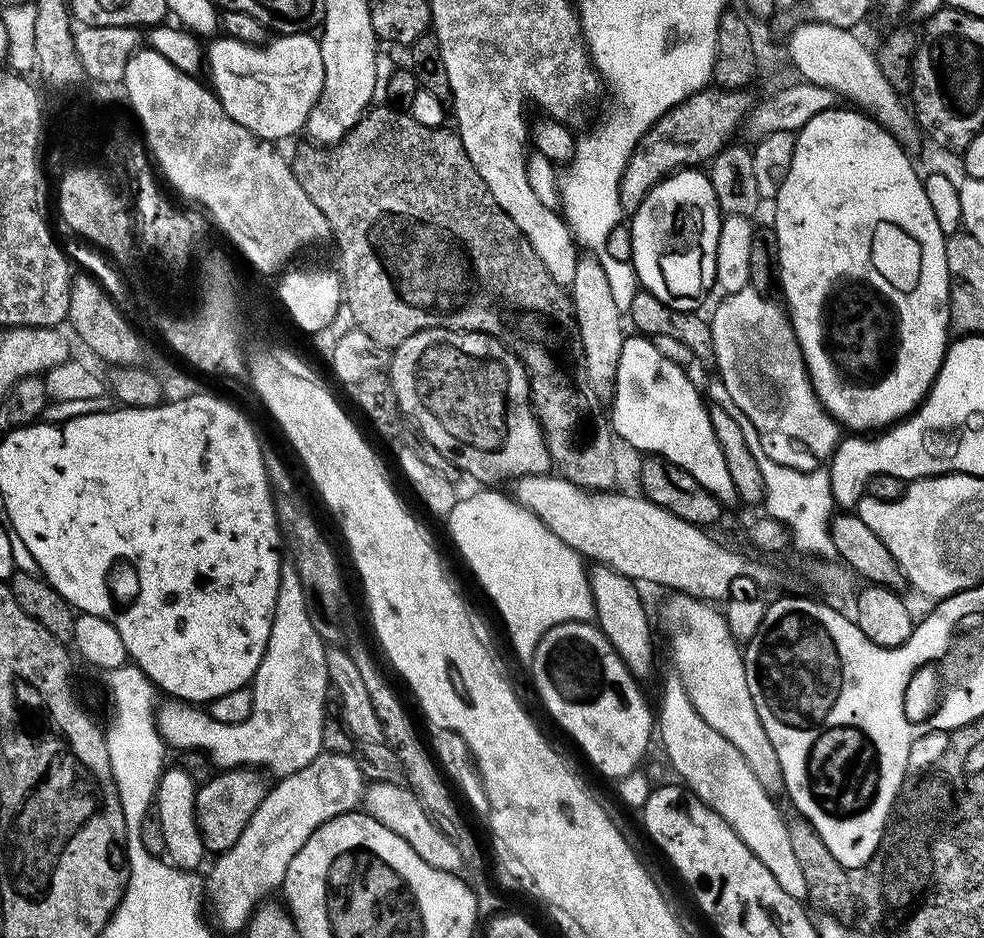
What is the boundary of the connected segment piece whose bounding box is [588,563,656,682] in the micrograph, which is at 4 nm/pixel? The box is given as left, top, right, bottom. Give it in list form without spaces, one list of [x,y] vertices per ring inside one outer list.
[[[598,563],[591,565],[588,581],[594,598],[595,627],[608,639],[610,646],[614,646],[614,650],[637,681],[644,682],[656,664],[656,650],[652,646],[652,624],[648,621],[648,608],[636,589],[639,588],[637,581]]]

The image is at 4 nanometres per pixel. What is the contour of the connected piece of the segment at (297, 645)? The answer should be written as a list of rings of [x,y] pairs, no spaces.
[[[291,562],[281,563],[280,593],[274,606],[270,638],[262,662],[250,681],[253,698],[252,713],[240,724],[226,725],[219,724],[209,716],[207,711],[196,706],[168,708],[164,712],[168,721],[165,724],[163,721],[162,724],[162,732],[167,743],[171,747],[173,744],[174,747],[180,748],[179,750],[206,752],[212,758],[220,755],[225,760],[225,765],[228,766],[259,766],[261,769],[269,768],[272,772],[281,771],[280,773],[283,773],[285,769],[288,772],[296,772],[302,766],[311,762],[315,756],[319,756],[322,751],[320,743],[322,742],[322,726],[324,725],[324,706],[326,697],[330,692],[328,667],[324,657],[325,651],[324,641],[320,639],[320,635],[316,633],[314,626],[310,626],[310,614],[306,610],[306,598],[296,568]]]

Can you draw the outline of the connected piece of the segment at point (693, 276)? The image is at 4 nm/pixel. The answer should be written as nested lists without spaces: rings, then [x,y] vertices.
[[[685,168],[658,181],[650,190],[650,194],[646,194],[642,206],[638,206],[638,210],[630,216],[631,263],[635,267],[639,287],[676,311],[696,312],[700,308],[699,304],[707,298],[712,283],[717,283],[718,280],[717,252],[721,219],[722,211],[715,196],[711,175],[707,171]]]

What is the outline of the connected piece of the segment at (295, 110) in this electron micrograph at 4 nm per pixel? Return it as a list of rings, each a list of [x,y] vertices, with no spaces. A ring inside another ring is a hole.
[[[295,32],[289,36],[280,34],[275,38],[277,40],[269,39],[263,46],[221,38],[222,40],[216,40],[206,48],[206,70],[208,66],[208,76],[212,79],[210,87],[226,114],[231,120],[238,122],[238,126],[269,142],[284,140],[305,127],[307,116],[322,94],[324,74],[320,41],[315,35]]]

